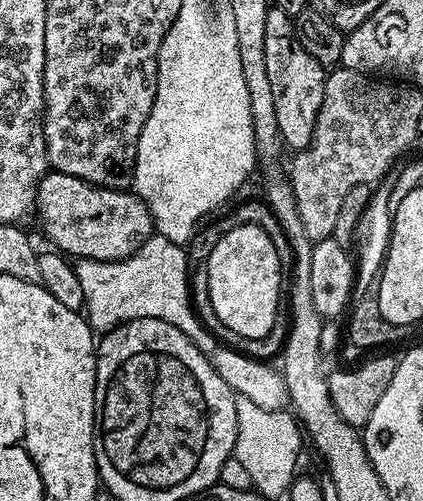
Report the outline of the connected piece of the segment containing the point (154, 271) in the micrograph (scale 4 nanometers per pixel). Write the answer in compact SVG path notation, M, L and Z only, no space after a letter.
M153 233L141 242L134 253L119 262L103 262L94 258L82 258L75 263L78 284L82 284L84 310L89 326L103 336L123 322L139 318L166 320L174 324L203 354L211 356L218 345L217 335L212 334L200 322L190 297L190 259L185 247Z

